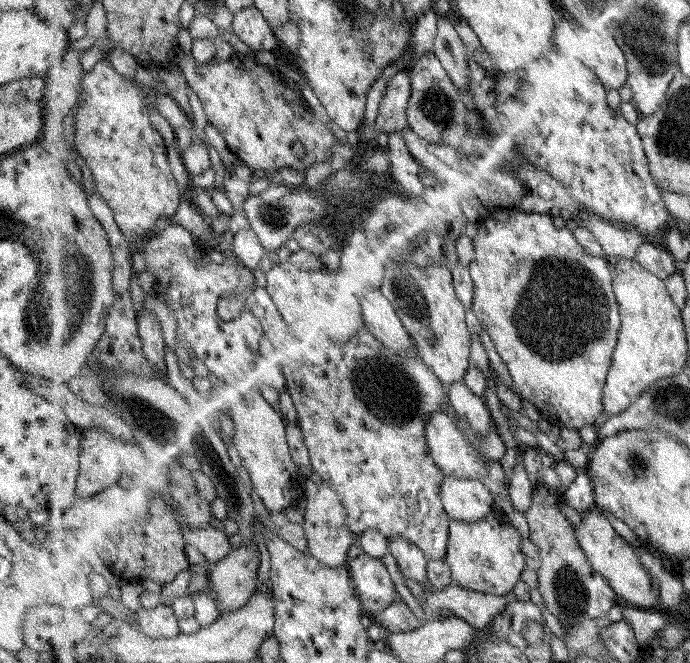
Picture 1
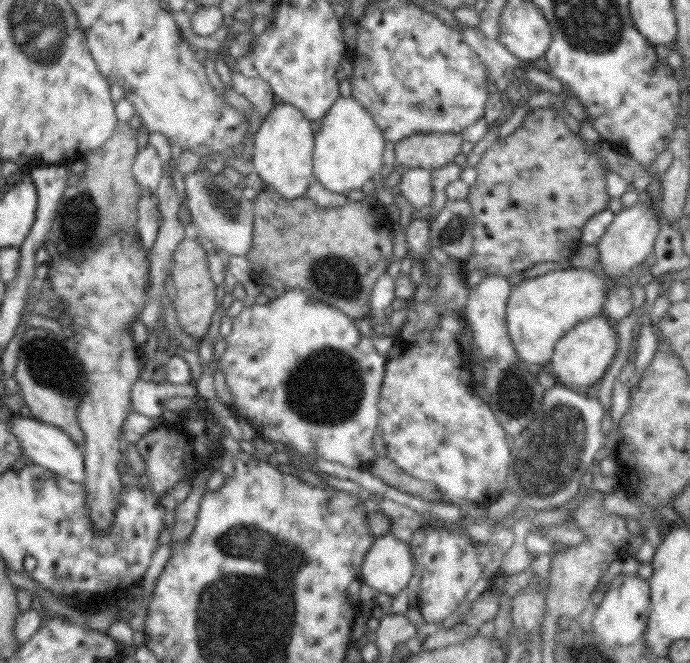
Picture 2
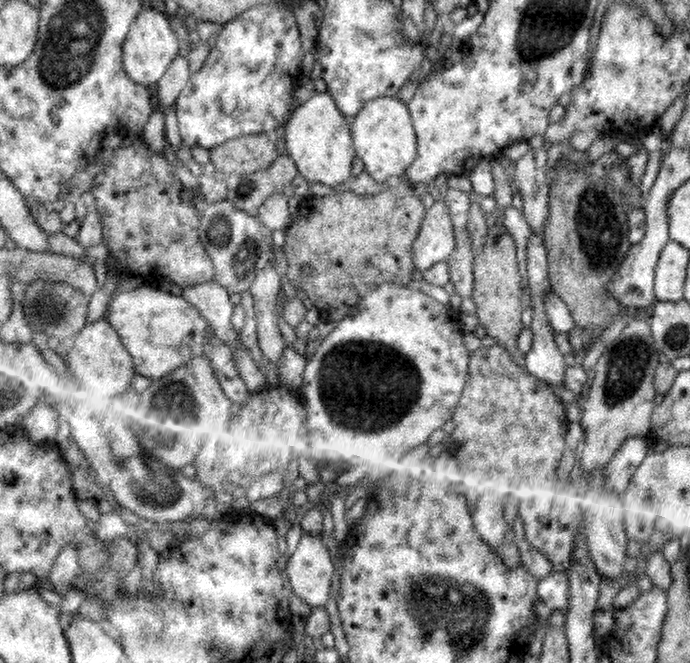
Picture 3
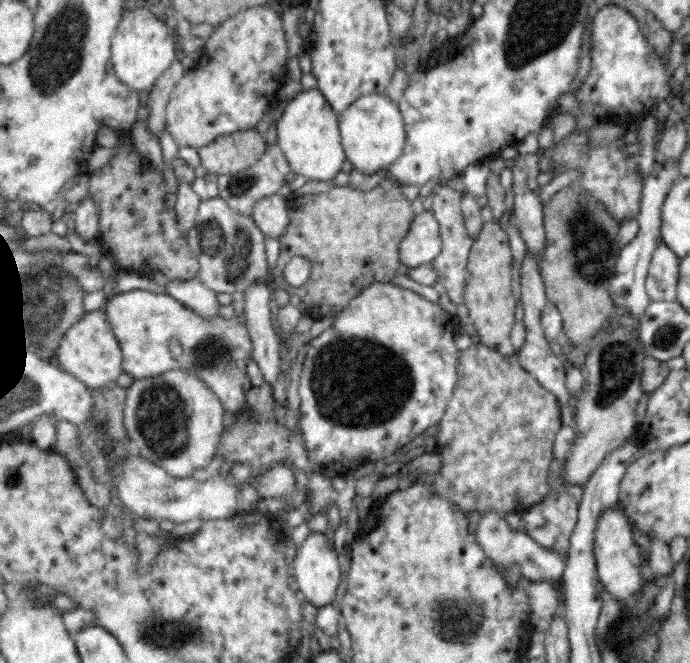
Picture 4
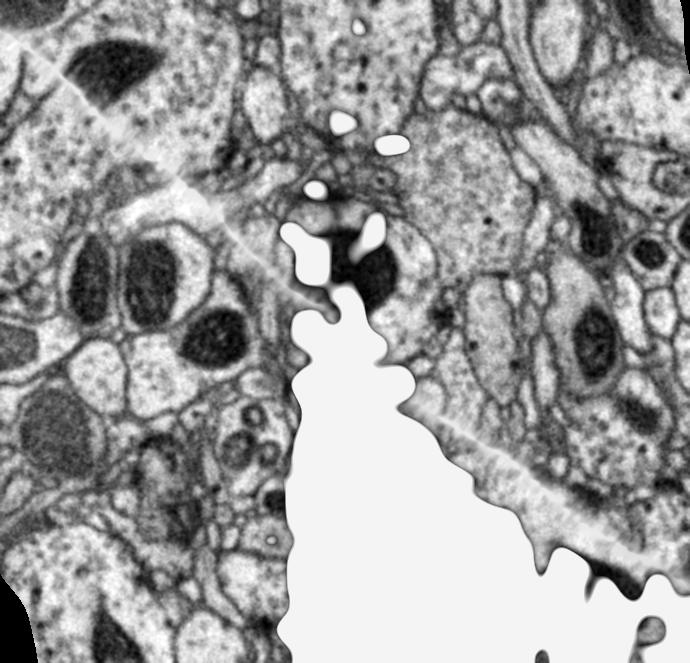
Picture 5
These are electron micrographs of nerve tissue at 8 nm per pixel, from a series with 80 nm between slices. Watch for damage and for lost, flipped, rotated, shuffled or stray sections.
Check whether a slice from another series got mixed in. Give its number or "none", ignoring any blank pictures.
1

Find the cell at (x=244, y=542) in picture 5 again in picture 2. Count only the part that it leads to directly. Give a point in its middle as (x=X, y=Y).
(x=419, y=151)

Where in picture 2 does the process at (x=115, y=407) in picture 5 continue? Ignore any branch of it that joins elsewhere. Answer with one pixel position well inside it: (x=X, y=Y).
(x=581, y=358)

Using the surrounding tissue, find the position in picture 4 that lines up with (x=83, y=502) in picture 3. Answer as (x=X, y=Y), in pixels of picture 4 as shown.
(x=89, y=503)

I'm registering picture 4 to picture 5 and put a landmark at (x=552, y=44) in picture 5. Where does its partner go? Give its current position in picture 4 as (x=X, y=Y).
(x=611, y=564)

